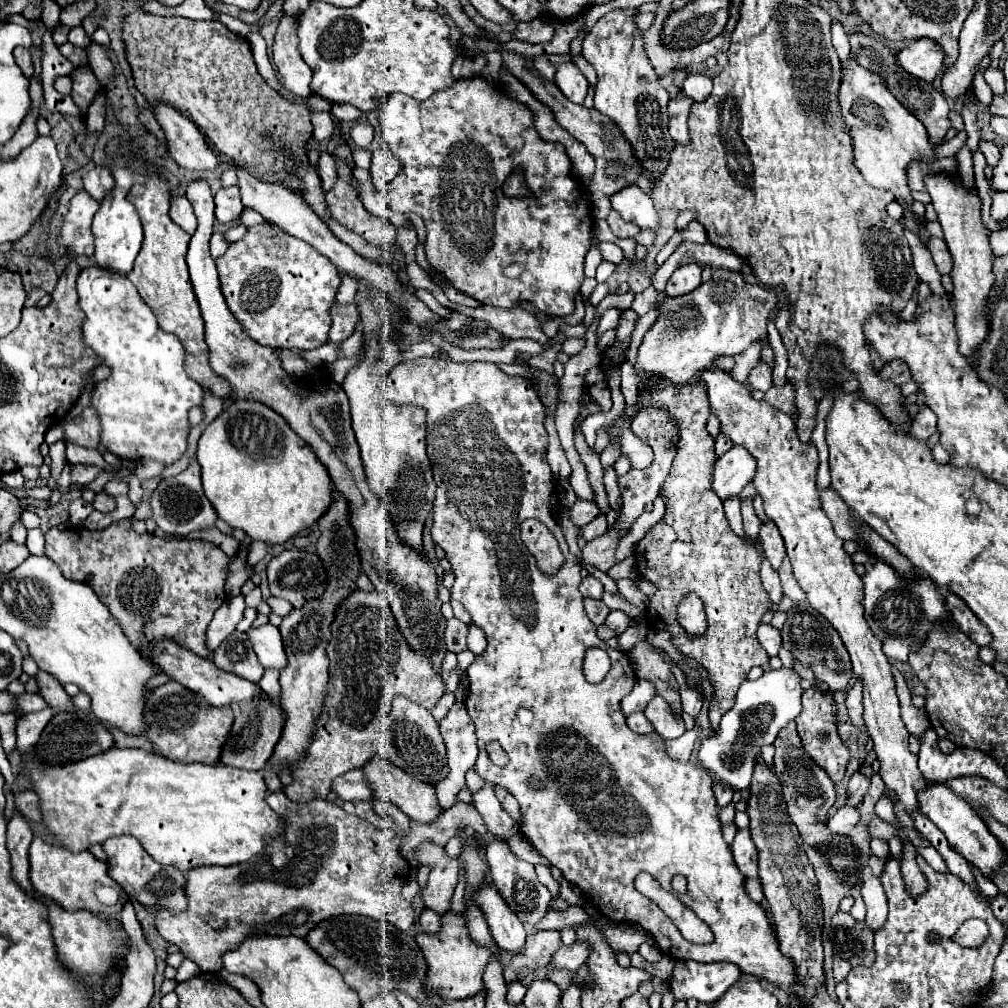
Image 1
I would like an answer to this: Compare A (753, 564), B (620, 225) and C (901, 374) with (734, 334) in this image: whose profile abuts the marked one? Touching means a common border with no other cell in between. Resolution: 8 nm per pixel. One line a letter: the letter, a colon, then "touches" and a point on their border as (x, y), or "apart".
A: touches (670, 380)
B: apart
C: apart

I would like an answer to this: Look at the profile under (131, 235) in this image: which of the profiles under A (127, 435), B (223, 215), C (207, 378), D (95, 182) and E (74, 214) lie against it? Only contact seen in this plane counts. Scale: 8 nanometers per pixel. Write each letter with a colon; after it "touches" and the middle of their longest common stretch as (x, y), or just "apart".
A: touches (110, 270)
B: apart
C: touches (135, 211)
D: touches (112, 188)
E: touches (91, 229)

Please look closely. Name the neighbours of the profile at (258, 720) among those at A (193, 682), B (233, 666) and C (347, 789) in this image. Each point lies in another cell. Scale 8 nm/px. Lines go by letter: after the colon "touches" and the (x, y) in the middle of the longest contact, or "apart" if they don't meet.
A: touches (247, 701)
B: apart
C: apart

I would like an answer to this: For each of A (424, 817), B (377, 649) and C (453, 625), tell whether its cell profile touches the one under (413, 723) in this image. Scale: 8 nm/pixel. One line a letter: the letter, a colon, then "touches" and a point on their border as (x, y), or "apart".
A: touches (407, 773)
B: touches (413, 701)
C: apart

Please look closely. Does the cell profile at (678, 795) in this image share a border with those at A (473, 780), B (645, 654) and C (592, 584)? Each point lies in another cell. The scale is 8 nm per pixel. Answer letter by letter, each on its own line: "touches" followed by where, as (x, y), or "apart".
A: touches (479, 775)
B: touches (632, 666)
C: touches (579, 589)

